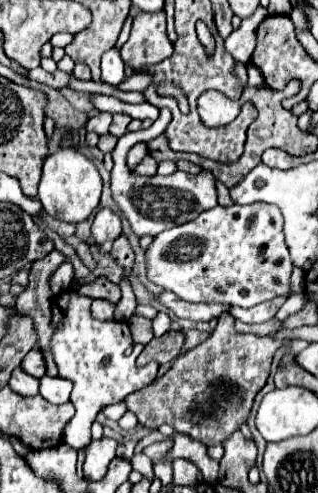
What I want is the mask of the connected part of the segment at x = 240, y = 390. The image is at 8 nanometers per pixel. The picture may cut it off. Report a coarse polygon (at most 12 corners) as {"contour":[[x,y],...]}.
{"contour":[[223,314],[125,398],[141,426],[207,446],[249,416],[283,340]]}

